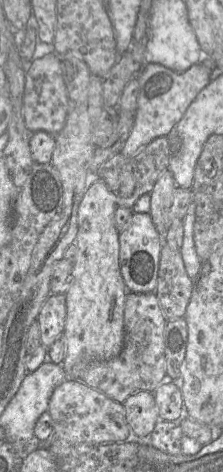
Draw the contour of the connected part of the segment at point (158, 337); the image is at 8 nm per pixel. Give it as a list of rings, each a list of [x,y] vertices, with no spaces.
[[[155,292],[128,293],[124,309],[124,342],[120,354],[92,365],[75,381],[82,381],[121,404],[138,391],[154,393],[167,377],[164,356],[164,331],[167,321]]]

